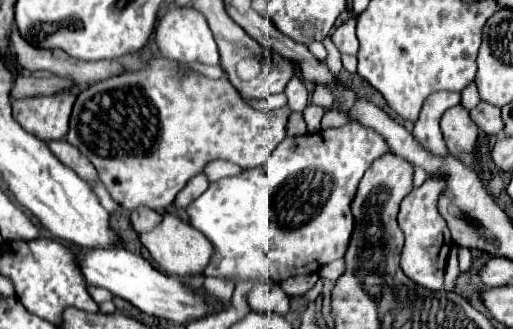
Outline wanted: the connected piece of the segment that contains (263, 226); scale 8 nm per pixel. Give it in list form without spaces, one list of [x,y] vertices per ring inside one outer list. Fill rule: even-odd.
[[[352,121],[340,129],[286,137],[286,141],[282,141],[282,145],[278,145],[270,155],[266,165],[244,169],[240,175],[210,183],[210,187],[186,207],[190,225],[202,231],[216,249],[210,265],[204,269],[204,275],[230,279],[234,285],[266,277],[280,285],[294,275],[316,273],[322,265],[342,259],[354,227],[354,219],[350,219],[350,203],[358,183],[364,171],[386,153],[392,151],[380,133]]]

